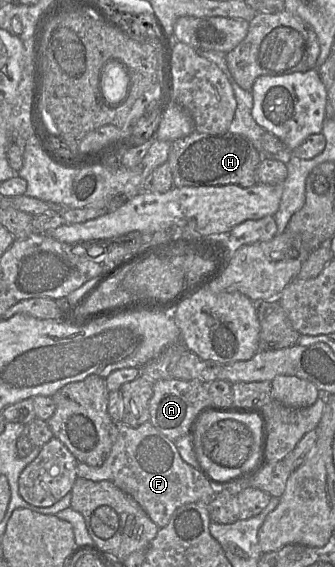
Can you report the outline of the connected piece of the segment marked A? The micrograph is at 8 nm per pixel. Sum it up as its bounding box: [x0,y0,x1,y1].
[149,378,210,441]

